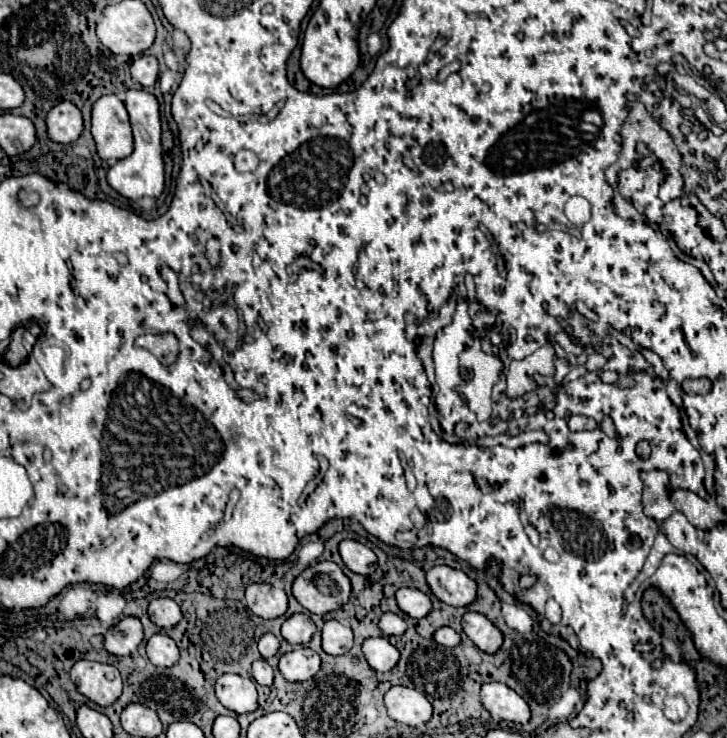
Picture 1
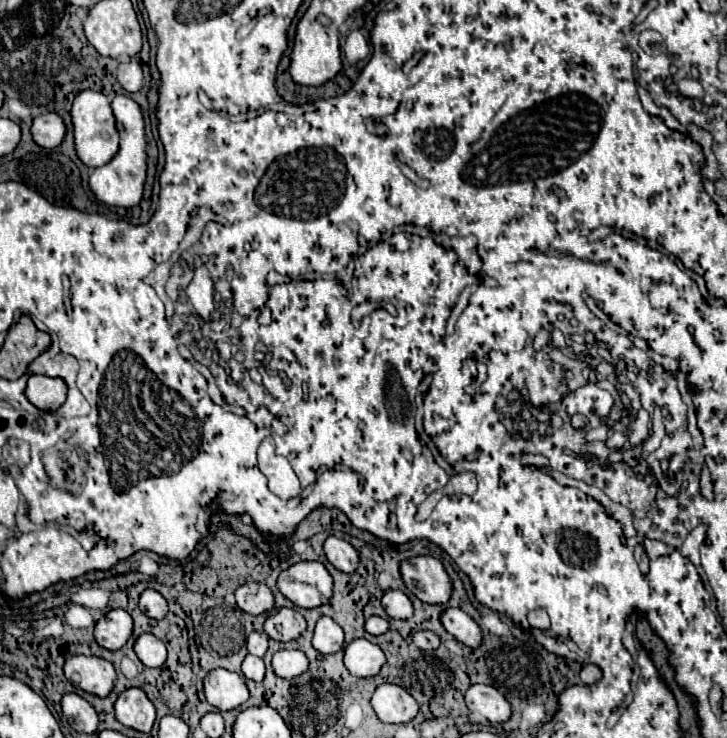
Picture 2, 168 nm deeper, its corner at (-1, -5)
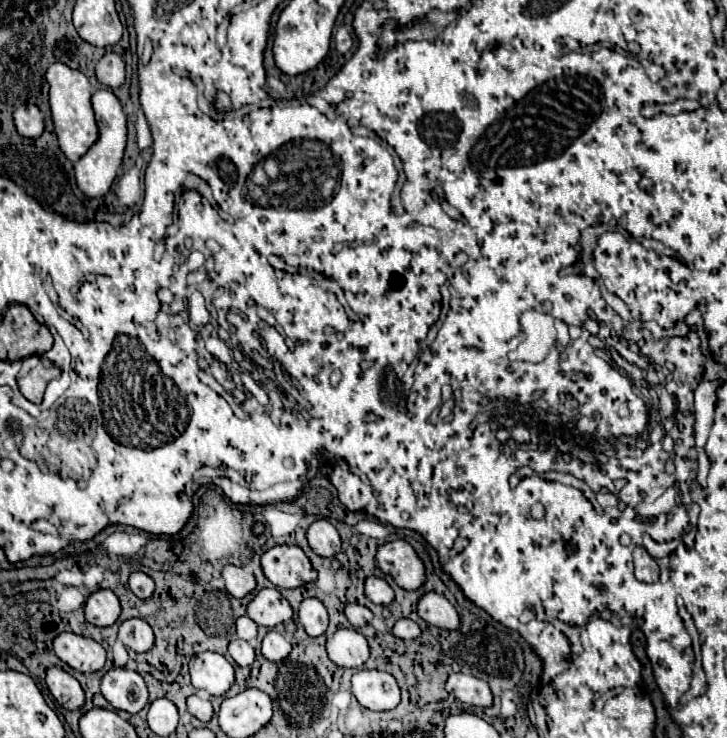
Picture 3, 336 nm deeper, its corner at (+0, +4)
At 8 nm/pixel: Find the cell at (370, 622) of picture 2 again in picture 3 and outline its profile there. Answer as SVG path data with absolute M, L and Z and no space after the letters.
M347 605L345 607L345 615L351 621L353 627L365 627L373 621L373 613L371 609L363 607L363 605Z

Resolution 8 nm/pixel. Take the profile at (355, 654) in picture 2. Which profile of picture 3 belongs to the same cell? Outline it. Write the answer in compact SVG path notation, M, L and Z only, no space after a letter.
M339 629L333 637L329 637L327 653L333 663L351 669L363 667L371 655L365 635L355 629Z

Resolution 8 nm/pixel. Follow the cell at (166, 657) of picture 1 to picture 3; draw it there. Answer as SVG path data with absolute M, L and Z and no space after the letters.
M127 619L119 627L119 641L135 653L145 653L155 645L153 629L143 619Z

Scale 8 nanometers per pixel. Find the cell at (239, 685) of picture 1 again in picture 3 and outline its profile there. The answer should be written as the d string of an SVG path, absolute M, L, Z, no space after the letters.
M199 653L189 663L191 681L197 689L207 691L209 695L225 695L235 683L233 665L219 653Z

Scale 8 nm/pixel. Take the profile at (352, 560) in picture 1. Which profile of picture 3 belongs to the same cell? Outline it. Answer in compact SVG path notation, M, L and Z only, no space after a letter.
M321 519L321 521L315 521L309 529L307 529L307 539L309 539L309 545L311 549L321 555L321 557L335 557L339 551L341 551L341 537L337 533L337 529Z

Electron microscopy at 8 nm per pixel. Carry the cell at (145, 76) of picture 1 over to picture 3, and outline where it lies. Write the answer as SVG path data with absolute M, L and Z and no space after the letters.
M107 53L105 57L101 57L95 71L97 79L111 89L121 87L125 83L125 61L119 53Z

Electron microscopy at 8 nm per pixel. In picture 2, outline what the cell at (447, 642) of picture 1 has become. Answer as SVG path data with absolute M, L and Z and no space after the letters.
M422 630L422 632L414 632L412 634L412 642L414 646L418 646L420 650L436 650L440 646L440 638L434 632Z

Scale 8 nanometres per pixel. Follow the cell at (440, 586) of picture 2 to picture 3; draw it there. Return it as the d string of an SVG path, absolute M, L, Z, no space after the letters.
M391 541L391 543L379 545L377 547L377 563L379 563L379 569L383 573L391 575L395 579L395 583L403 589L415 591L425 583L425 565L419 559L419 553L407 541Z

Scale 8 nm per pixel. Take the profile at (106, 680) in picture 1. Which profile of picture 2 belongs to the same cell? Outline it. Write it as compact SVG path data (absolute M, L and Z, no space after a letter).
M82 654L64 662L64 674L74 686L102 698L110 694L116 680L116 670L108 660Z

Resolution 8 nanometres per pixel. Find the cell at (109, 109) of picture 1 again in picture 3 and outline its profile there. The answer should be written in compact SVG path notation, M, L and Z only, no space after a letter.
M55 63L47 69L47 83L49 83L49 103L55 121L55 133L59 137L59 147L75 163L99 139L99 127L95 125L95 111L91 109L93 87L81 71L69 69L67 65L61 63Z

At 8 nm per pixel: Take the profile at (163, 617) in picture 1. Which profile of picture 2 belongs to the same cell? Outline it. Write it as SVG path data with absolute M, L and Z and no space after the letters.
M148 588L148 590L144 590L144 592L140 594L138 606L140 606L140 610L142 610L146 616L156 618L156 620L160 620L160 618L164 618L164 616L168 614L166 598L164 598L160 592L152 590L152 588Z

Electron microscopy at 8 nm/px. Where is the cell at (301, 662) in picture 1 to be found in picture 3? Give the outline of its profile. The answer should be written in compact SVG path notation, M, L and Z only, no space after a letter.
M269 631L269 633L265 635L265 639L263 639L261 653L263 653L265 659L279 663L279 661L283 661L283 659L289 657L289 653L291 653L291 643L289 643L281 633Z

